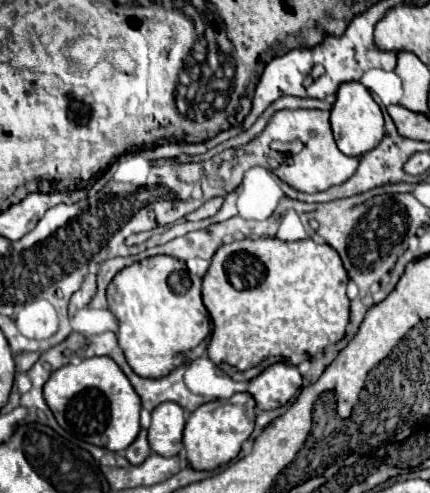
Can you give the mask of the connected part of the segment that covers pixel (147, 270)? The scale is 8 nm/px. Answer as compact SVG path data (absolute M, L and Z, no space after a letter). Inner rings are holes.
M153 256L123 268L109 284L107 300L119 320L119 346L133 372L143 378L169 376L185 364L181 356L211 334L211 318L201 302L201 278L191 278L185 262L171 256Z

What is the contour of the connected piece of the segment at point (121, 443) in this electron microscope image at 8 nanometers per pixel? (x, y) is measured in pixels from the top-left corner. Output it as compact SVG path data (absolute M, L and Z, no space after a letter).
M107 356L85 358L79 364L67 364L55 370L43 386L43 396L63 430L99 448L111 452L125 450L141 430L141 398L121 368Z

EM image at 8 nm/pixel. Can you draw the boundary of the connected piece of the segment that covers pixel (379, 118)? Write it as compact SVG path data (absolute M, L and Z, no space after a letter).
M351 82L351 84L339 86L337 100L331 108L331 128L333 128L335 144L345 156L359 158L379 146L379 142L385 134L383 114L381 114L381 108L377 106L377 102L371 98L369 90L361 82Z

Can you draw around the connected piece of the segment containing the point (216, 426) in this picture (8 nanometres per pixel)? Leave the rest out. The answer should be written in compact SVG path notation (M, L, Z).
M247 392L235 394L229 400L213 400L199 406L187 420L183 432L183 446L187 450L187 462L193 470L215 470L241 452L243 442L253 432L255 422L255 400Z

